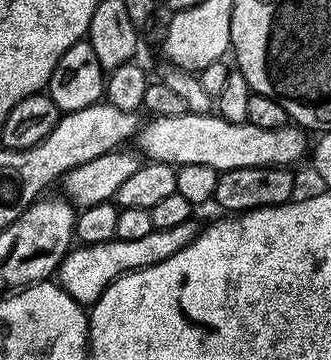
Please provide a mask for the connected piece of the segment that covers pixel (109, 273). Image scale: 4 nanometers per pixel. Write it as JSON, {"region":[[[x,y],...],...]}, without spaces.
{"region":[[[191,218],[188,222],[179,222],[168,230],[155,228],[146,237],[136,238],[132,242],[115,238],[103,244],[71,247],[60,262],[56,282],[77,304],[93,306],[117,276],[126,272],[139,272],[148,266],[156,266],[156,262],[164,262],[164,258],[172,258],[172,254],[180,254],[184,246],[188,246],[197,238],[199,231],[200,224],[197,224],[197,219]]]}

